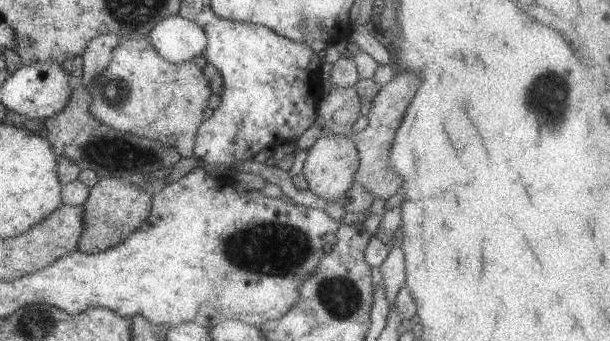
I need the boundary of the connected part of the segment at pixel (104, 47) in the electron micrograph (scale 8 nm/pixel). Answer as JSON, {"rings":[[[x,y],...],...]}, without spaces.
{"rings":[[[101,34],[86,45],[82,58],[82,78],[80,84],[88,86],[96,75],[102,73],[102,69],[110,62],[112,49],[118,45],[120,37],[111,34]]]}

